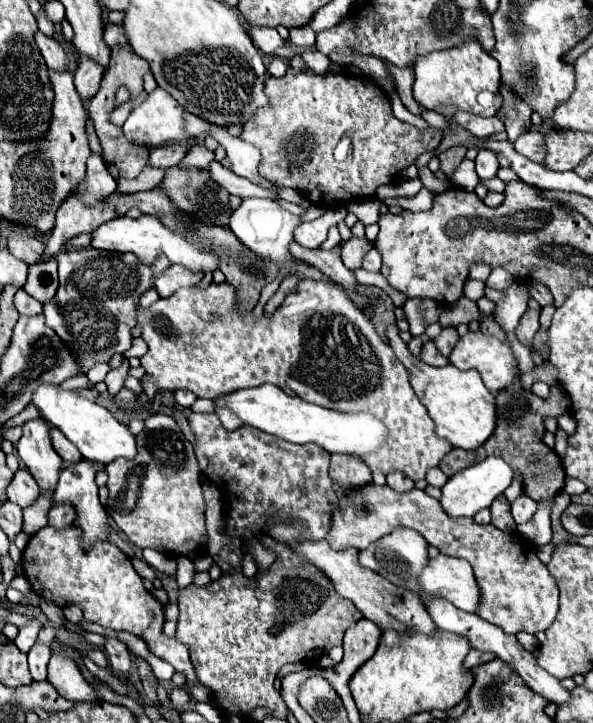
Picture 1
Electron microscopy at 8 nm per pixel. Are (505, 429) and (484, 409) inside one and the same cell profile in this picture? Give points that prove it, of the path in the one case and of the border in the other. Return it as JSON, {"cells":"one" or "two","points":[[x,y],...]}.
{"cells":"two","points":[[454,448],[464,450],[477,450],[493,434],[496,425],[496,407],[494,394]]}

